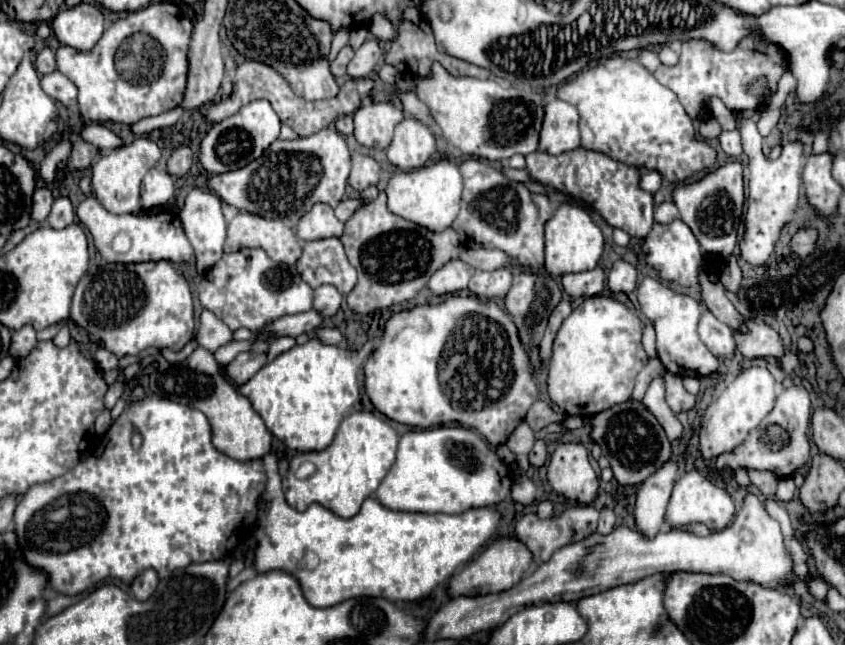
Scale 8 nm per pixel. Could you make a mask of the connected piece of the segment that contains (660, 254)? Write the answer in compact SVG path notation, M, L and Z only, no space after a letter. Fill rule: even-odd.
M673 220L671 224L655 224L653 232L643 242L643 250L645 250L645 260L659 272L663 280L681 286L697 284L697 272L705 266L705 256L701 254L699 242L695 240L689 226L681 220Z

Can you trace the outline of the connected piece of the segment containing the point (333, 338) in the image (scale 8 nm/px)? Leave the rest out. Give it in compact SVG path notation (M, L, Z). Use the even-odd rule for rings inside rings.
M317 328L313 336L323 344L339 344L341 342L341 332L335 328Z

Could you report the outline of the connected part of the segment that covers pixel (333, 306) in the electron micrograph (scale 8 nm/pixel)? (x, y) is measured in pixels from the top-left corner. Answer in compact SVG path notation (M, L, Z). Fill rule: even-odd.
M319 286L315 288L315 300L313 300L313 308L323 316L323 318L331 318L339 312L343 304L343 296L333 288L333 286Z

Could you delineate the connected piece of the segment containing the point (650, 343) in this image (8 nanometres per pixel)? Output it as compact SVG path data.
M647 322L645 330L643 330L643 348L645 348L649 358L657 356L657 352L655 352L655 330L653 330L651 322Z

